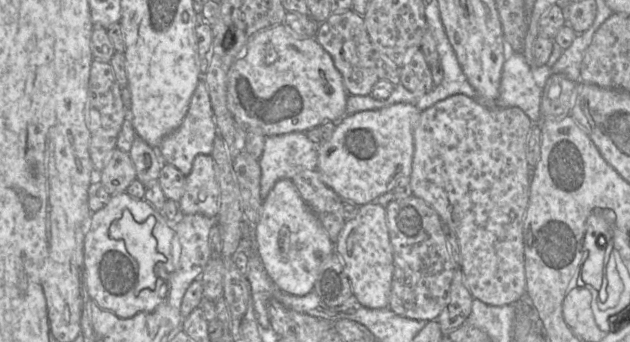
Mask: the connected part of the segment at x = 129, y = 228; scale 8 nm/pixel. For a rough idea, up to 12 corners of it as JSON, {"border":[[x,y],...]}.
{"border":[[128,209],[110,229],[139,266],[136,293],[156,289],[155,266],[167,258],[152,234],[156,218]]}

